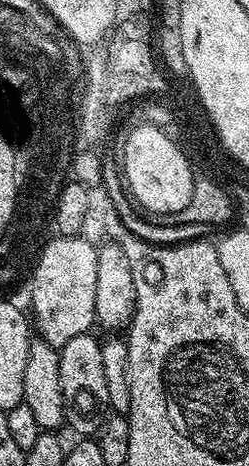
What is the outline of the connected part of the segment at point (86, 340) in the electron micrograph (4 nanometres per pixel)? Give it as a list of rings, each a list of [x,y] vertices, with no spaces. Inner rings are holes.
[[[94,334],[78,335],[66,340],[63,346],[58,348],[59,364],[61,365],[61,389],[63,390],[63,402],[67,408],[65,411],[65,423],[76,431],[76,436],[91,437],[98,432],[109,411],[109,388],[105,385],[105,361],[101,361],[101,349],[103,343],[94,339]]]

